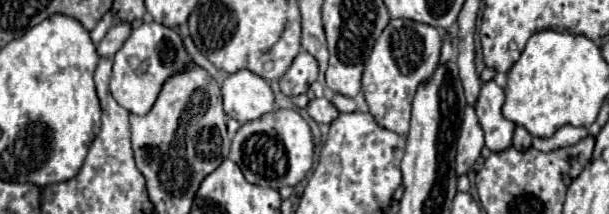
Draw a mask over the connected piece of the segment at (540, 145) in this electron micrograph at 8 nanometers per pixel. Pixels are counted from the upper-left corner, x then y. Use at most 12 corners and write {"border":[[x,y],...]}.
{"border":[[563,126],[551,138],[535,138],[533,146],[551,152],[577,144],[585,127]]}

